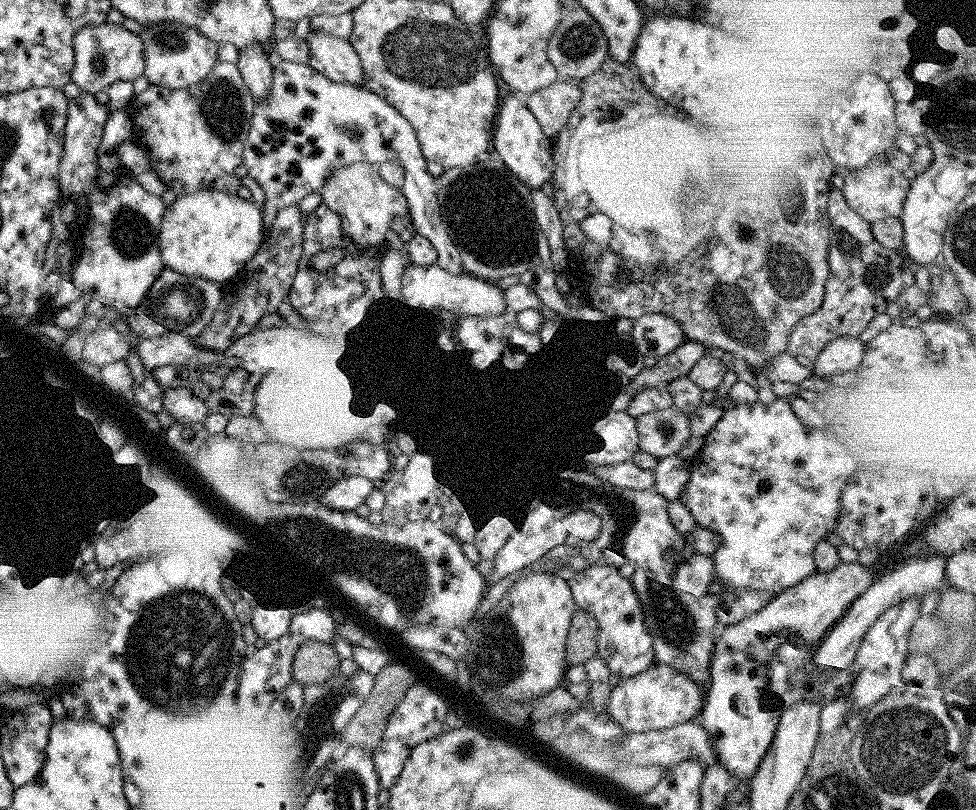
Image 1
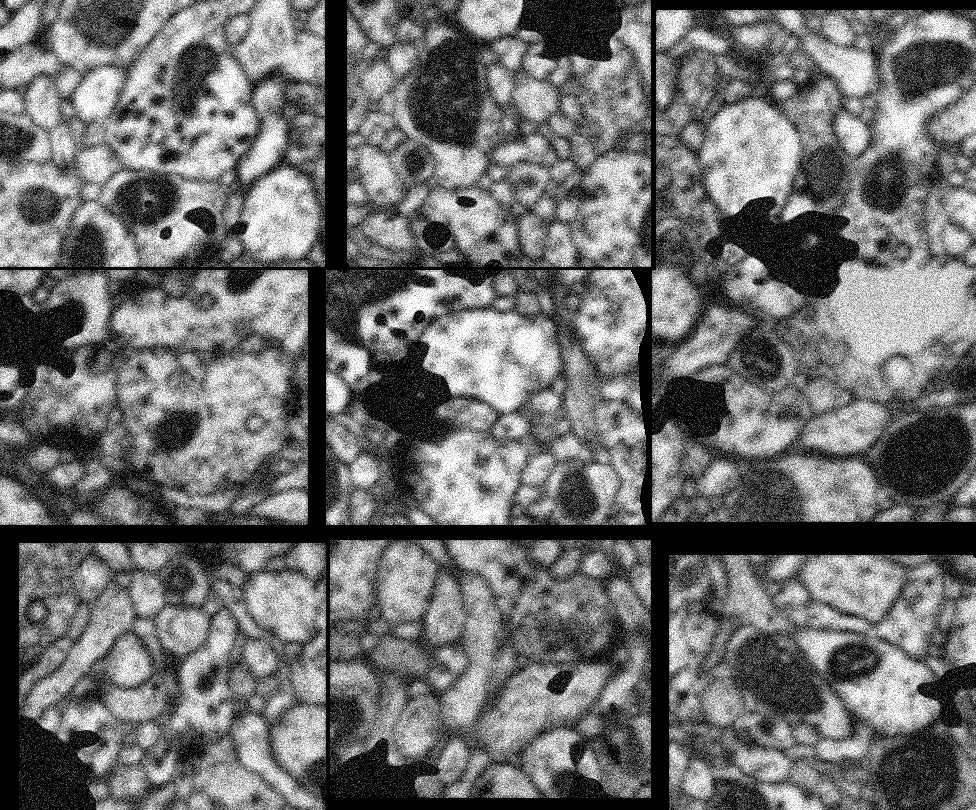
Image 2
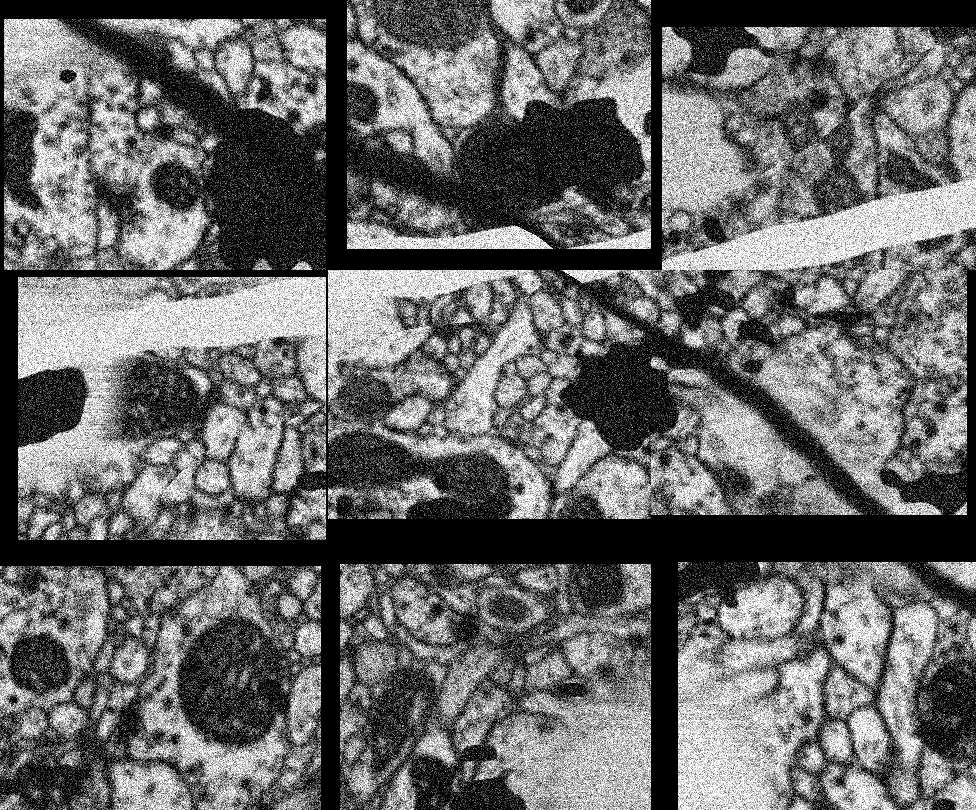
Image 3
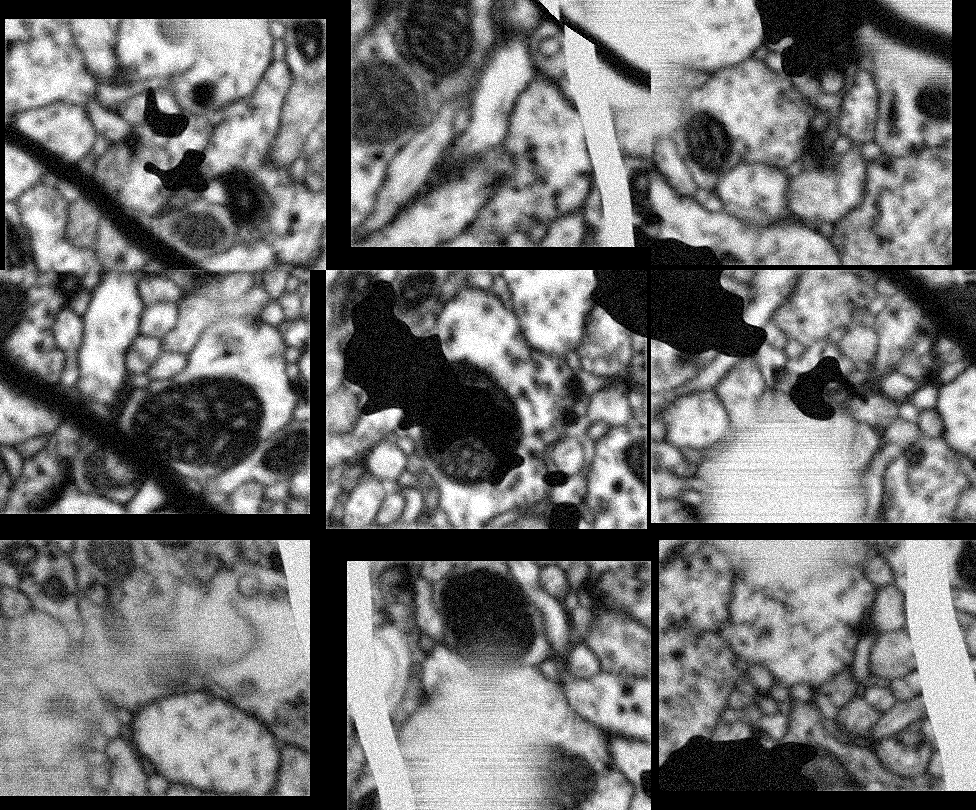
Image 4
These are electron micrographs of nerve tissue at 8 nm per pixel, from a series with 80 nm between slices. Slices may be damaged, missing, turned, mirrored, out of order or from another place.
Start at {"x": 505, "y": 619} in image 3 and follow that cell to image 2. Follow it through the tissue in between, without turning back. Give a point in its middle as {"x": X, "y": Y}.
{"x": 690, "y": 579}

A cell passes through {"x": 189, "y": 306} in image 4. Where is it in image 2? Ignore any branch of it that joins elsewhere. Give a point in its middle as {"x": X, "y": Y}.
{"x": 537, "y": 99}

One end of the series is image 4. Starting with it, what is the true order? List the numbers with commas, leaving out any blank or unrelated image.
4, 1, 3, 2

